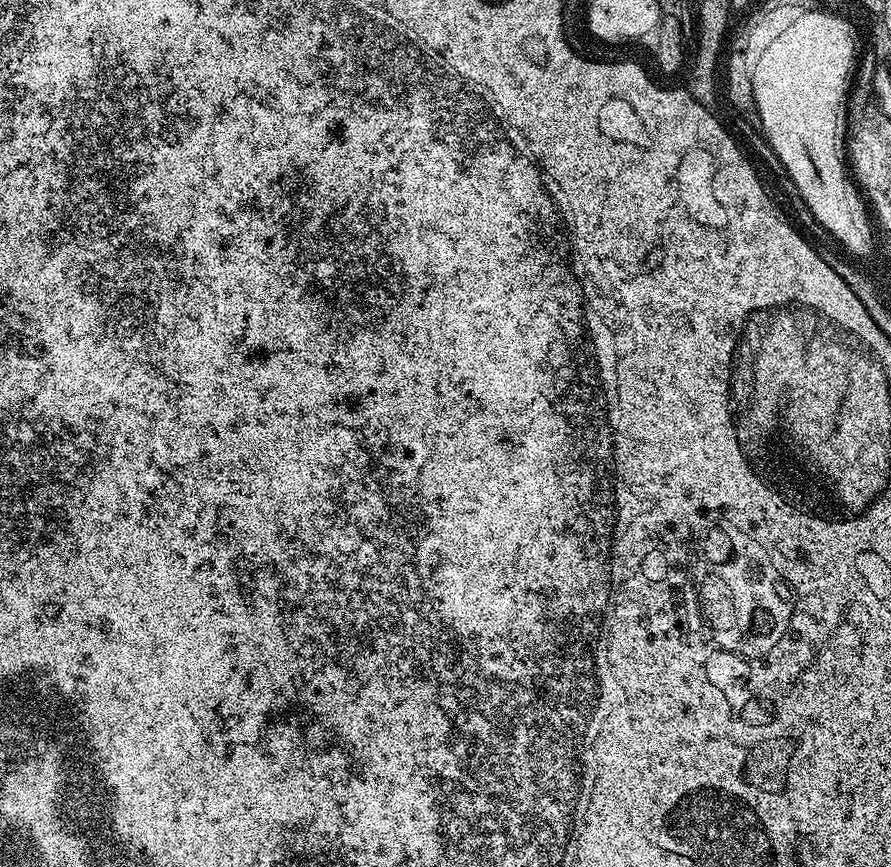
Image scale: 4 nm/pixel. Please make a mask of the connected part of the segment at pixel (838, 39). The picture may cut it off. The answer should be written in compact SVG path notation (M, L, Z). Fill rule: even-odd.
M820 11L816 16L804 16L804 20L796 20L796 24L792 24L792 28L788 28L788 32L784 32L784 36L780 36L780 40L776 40L776 44L772 44L772 48L768 48L768 52L764 52L764 60L760 60L760 68L751 68L753 74L753 102L756 112L759 116L758 124L764 127L762 135L766 141L767 147L772 149L772 153L776 156L777 161L784 167L785 172L792 169L792 164L800 164L800 185L798 190L802 194L802 198L806 202L806 206L812 212L817 225L822 229L825 228L829 232L829 237L833 241L838 238L844 238L844 220L842 220L842 178L850 175L849 169L846 167L846 152L836 152L836 114L842 109L842 96L840 100L840 89L842 89L847 80L854 72L854 61L858 56L856 50L856 40L852 37L852 24L847 19L833 12ZM816 160L820 160L820 164L828 164L828 168L824 168L824 172L816 172Z

